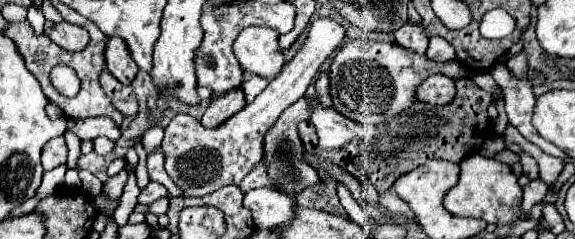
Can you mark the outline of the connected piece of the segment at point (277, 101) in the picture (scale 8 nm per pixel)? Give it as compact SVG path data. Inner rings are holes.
M318 18L312 22L308 38L302 44L302 48L298 50L298 54L292 58L292 62L288 62L284 66L284 70L264 88L264 92L252 104L246 104L238 114L228 118L224 124L220 124L214 130L208 130L200 124L200 120L188 116L188 114L176 114L170 120L170 124L165 127L161 143L165 156L164 168L168 172L168 176L184 190L184 196L204 196L204 194L216 192L222 186L240 184L240 180L244 176L248 176L252 172L252 168L262 160L262 136L274 126L274 122L278 120L278 116L282 114L284 108L288 108L290 104L294 104L298 98L302 98L306 94L306 90L308 90L312 78L318 74L322 62L334 52L334 48L342 42L342 38L344 38L344 28L338 22L332 22L330 18Z

